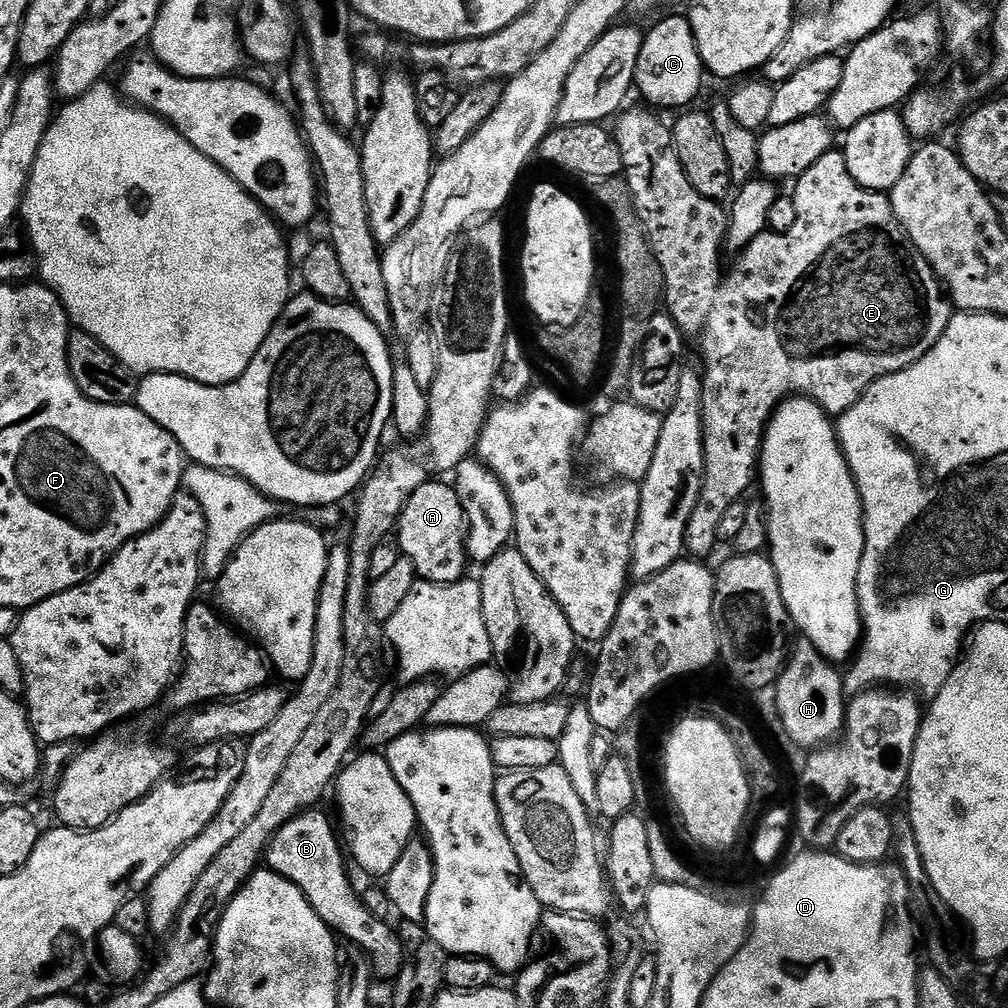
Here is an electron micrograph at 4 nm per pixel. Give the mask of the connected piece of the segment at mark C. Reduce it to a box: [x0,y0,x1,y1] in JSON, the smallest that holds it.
[634,15,706,109]

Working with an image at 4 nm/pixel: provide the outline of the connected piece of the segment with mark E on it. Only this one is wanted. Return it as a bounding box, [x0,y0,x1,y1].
[614,108,954,558]

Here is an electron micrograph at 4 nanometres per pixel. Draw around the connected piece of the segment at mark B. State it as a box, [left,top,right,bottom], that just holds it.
[266,810,402,977]

